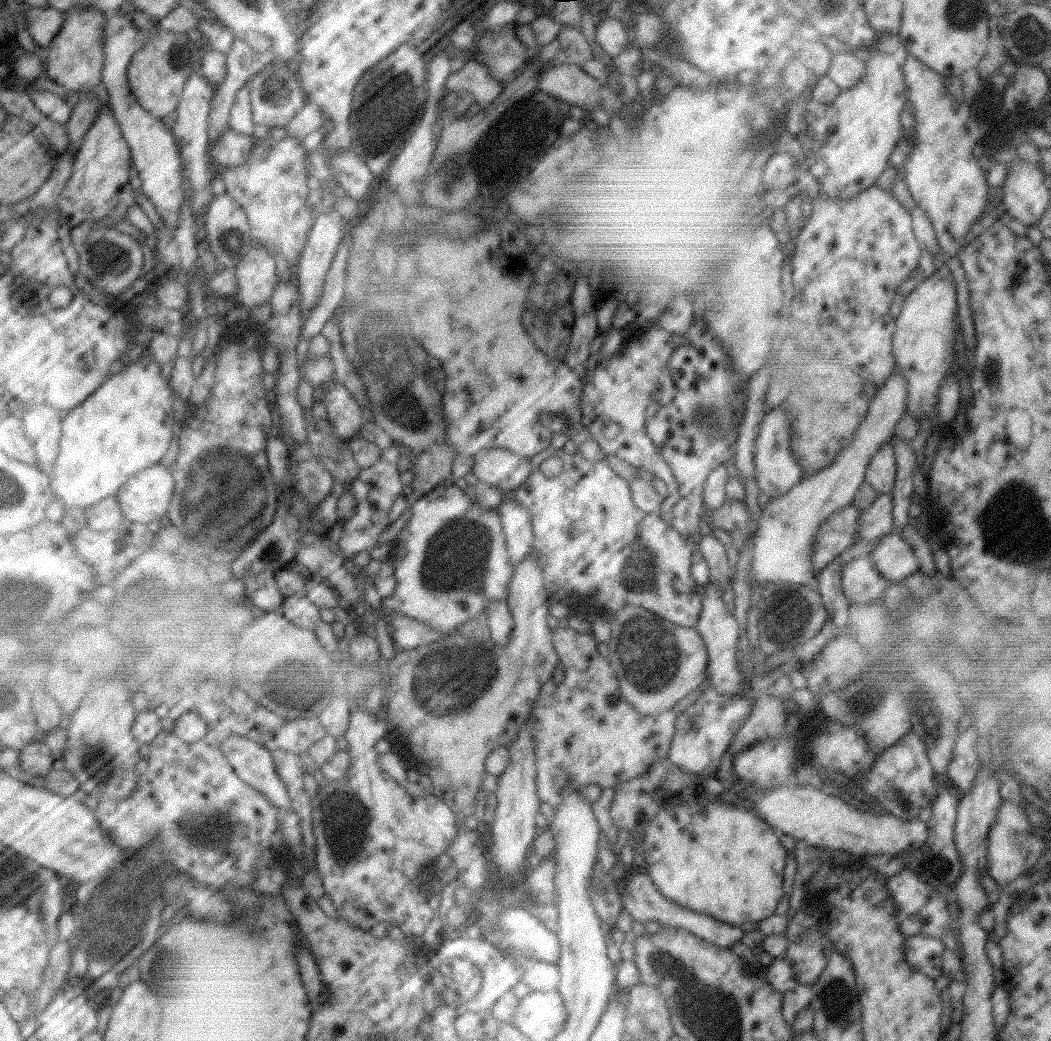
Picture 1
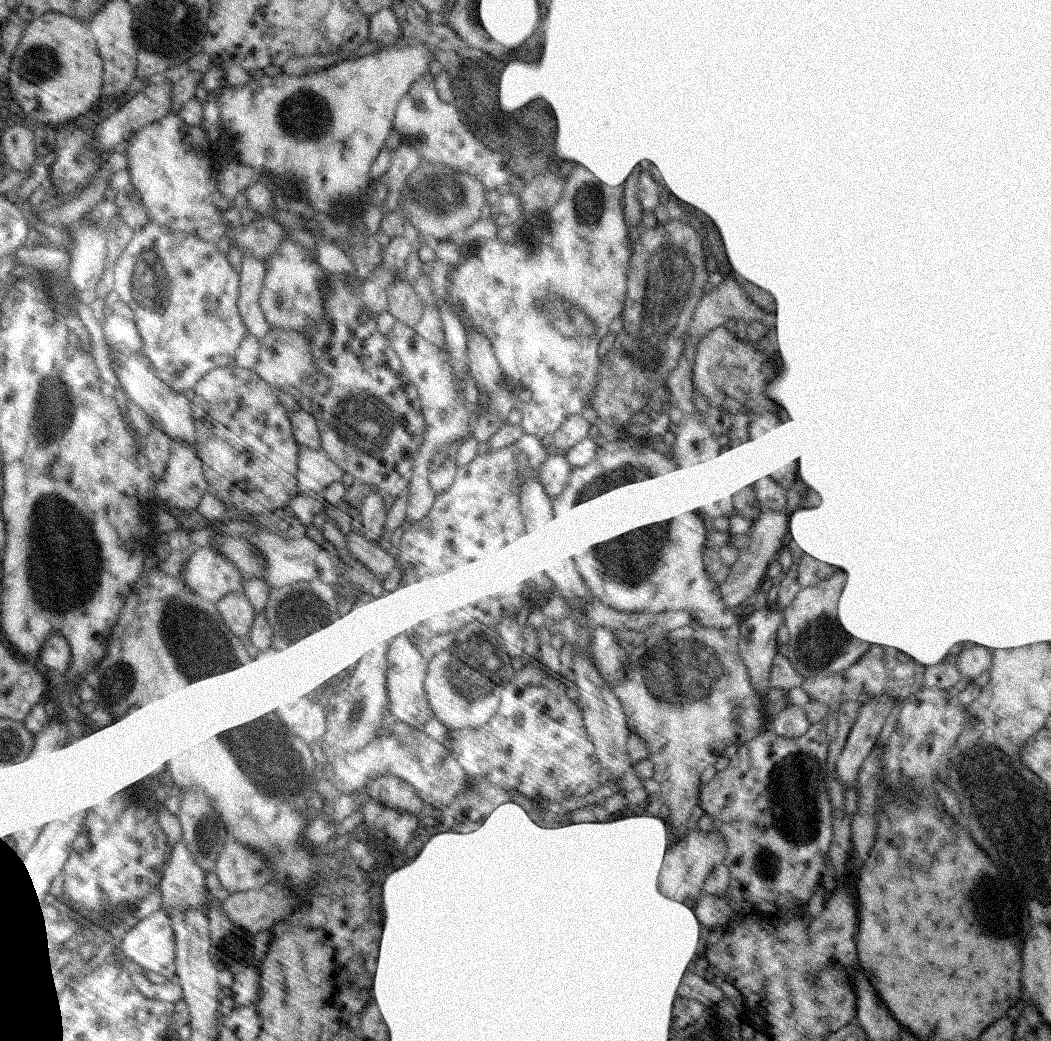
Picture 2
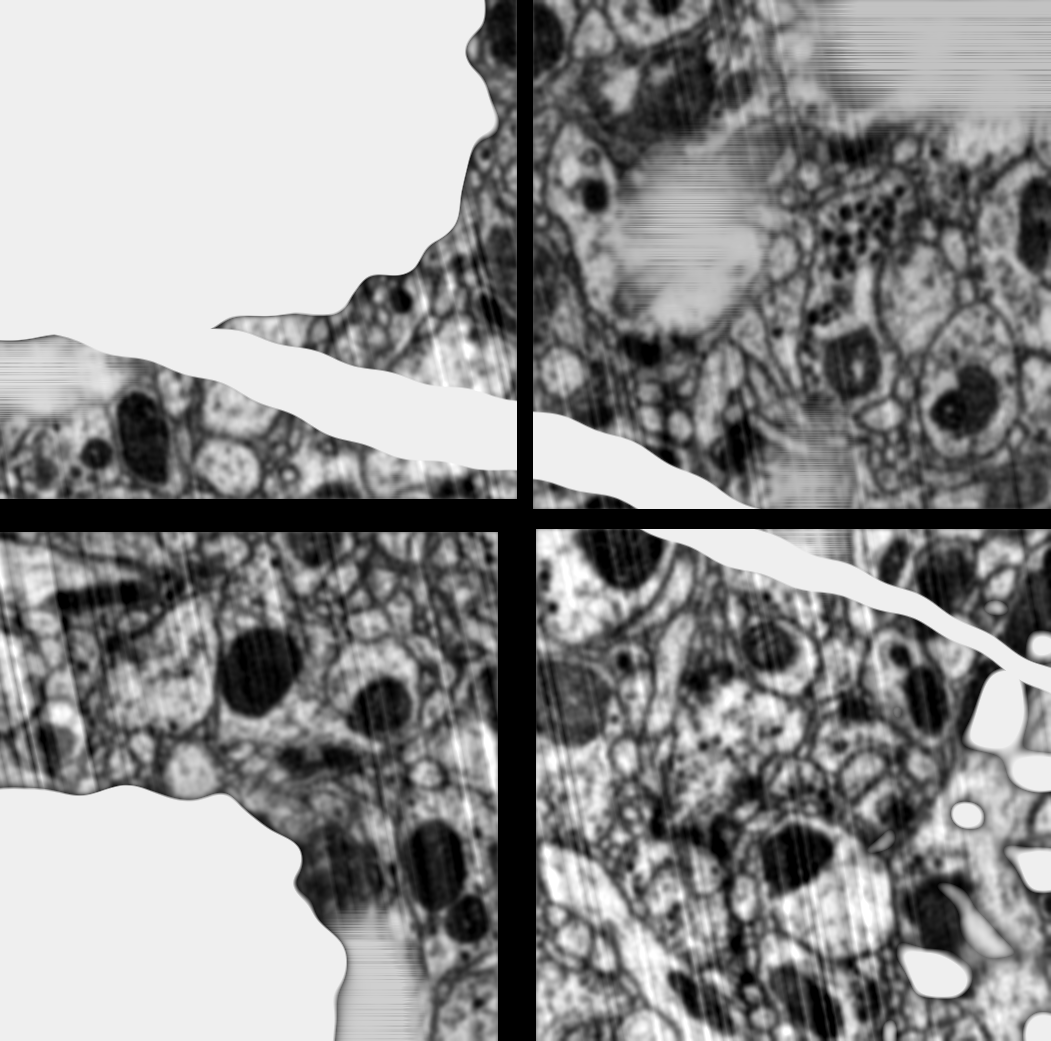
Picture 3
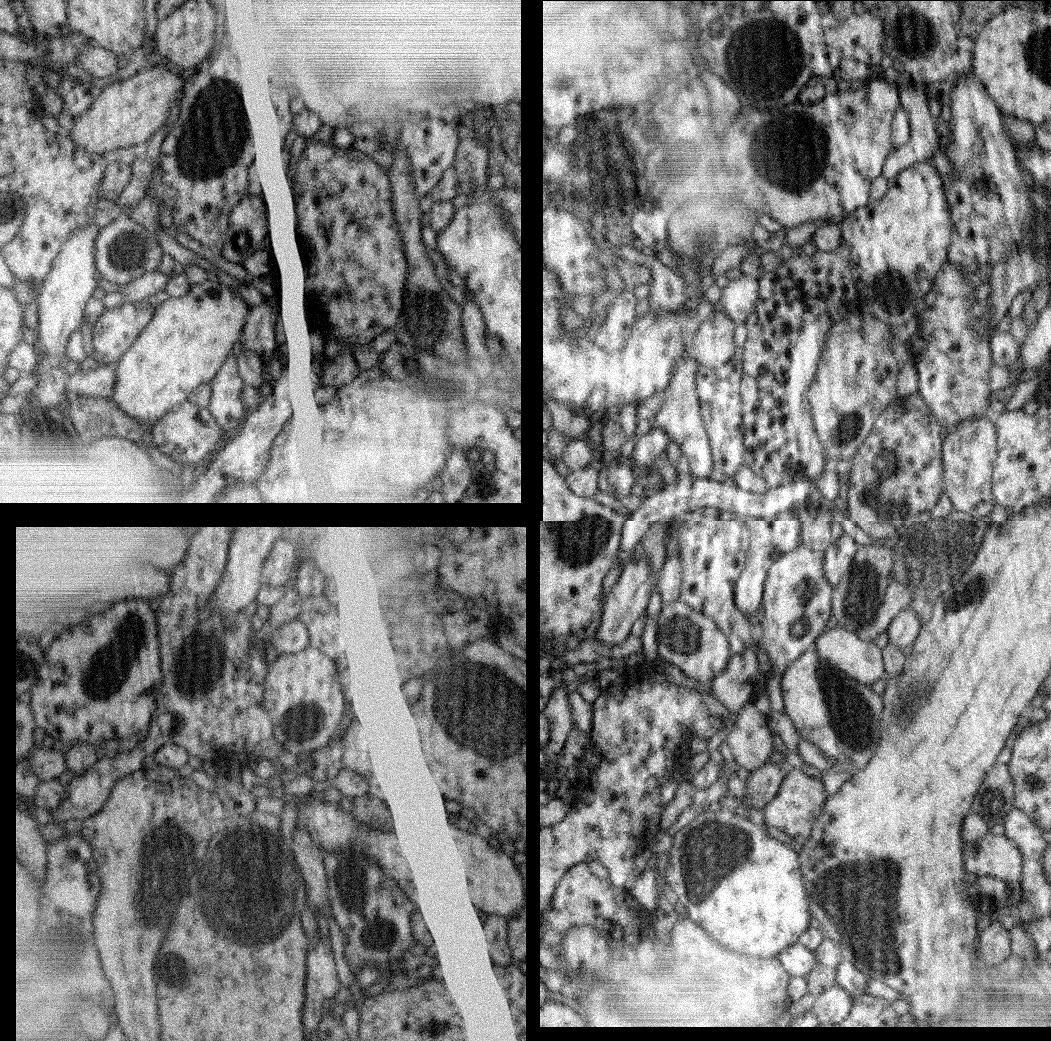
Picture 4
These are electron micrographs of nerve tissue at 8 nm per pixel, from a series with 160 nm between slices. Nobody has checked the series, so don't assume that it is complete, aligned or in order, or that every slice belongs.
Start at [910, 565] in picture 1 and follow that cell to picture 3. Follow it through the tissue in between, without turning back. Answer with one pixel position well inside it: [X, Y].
[1001, 551]

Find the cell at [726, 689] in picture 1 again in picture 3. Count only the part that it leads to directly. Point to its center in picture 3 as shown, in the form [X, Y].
[843, 653]

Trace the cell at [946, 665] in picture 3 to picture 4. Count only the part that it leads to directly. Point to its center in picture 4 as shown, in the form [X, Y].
[863, 661]

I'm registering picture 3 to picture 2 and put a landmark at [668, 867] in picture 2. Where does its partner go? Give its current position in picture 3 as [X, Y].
[612, 889]

